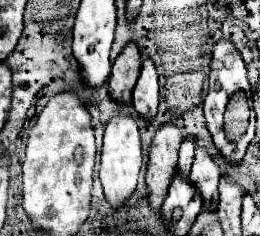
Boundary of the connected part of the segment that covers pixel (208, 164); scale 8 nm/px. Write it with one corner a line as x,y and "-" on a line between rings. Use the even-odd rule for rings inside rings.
196,148
196,158
190,172
190,182
198,188
202,204
206,210
216,210
218,206
218,180
220,170
204,148

